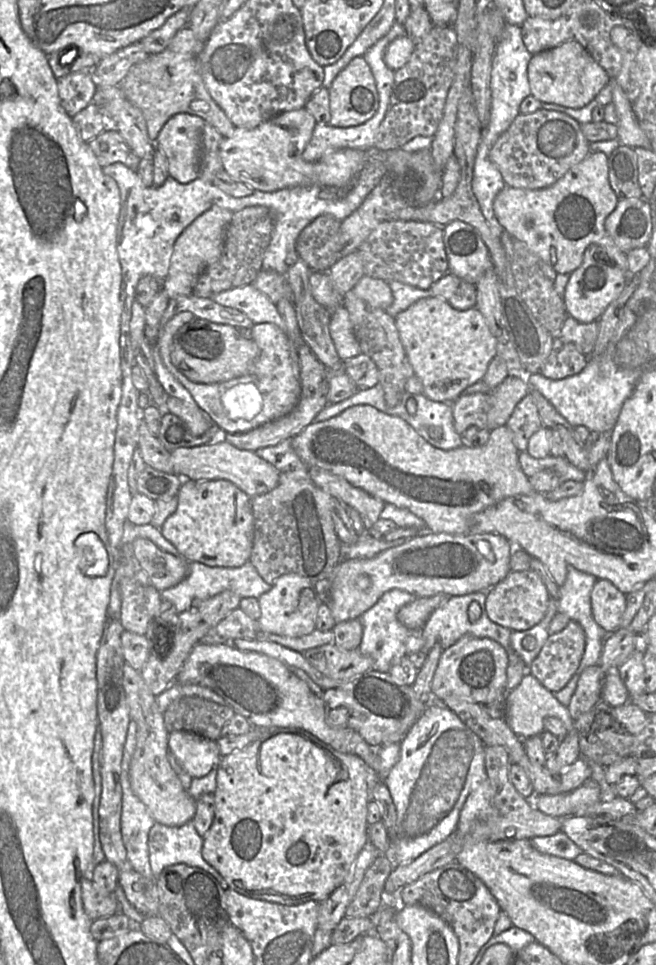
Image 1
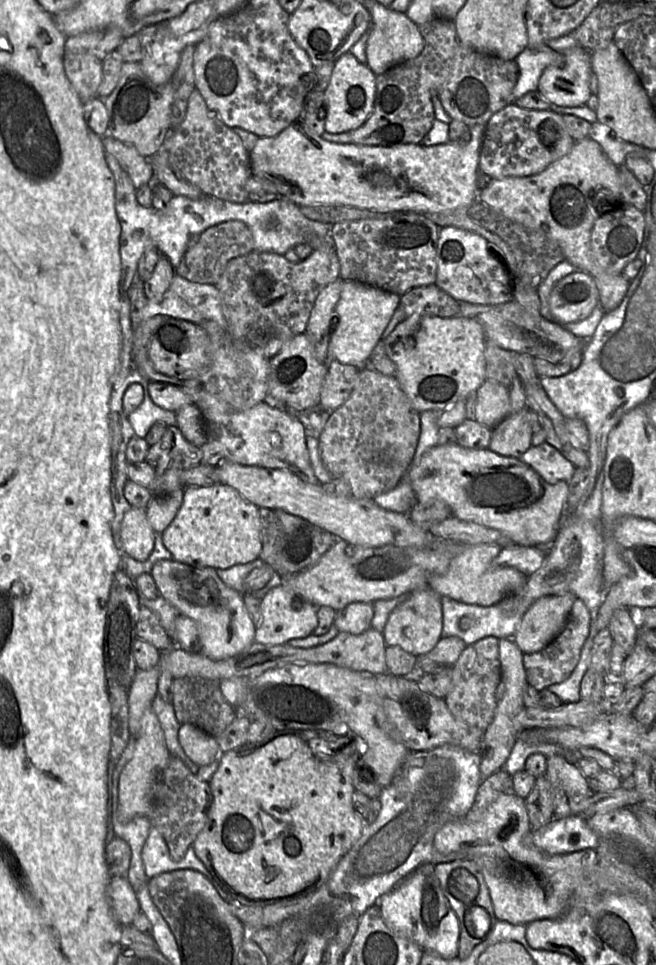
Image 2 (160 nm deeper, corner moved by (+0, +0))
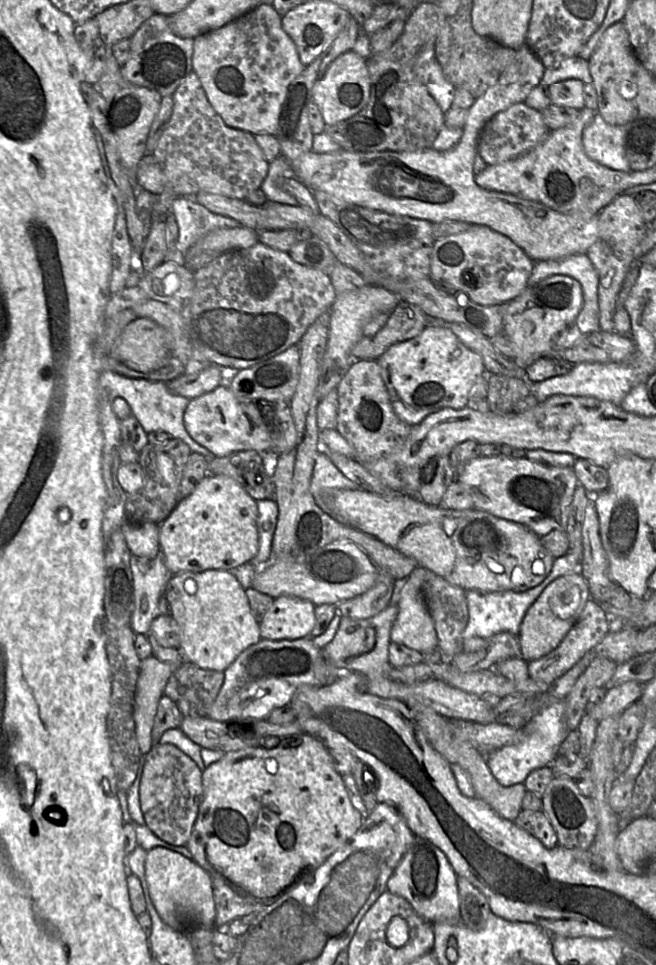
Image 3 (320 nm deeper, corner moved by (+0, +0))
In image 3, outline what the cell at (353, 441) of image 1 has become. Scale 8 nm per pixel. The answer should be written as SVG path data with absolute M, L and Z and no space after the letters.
M503 454L478 456L456 471L456 480L472 490L475 509L526 526L540 538L555 529L565 529L570 505L578 485L573 467L557 467L532 461L525 456L512 458Z

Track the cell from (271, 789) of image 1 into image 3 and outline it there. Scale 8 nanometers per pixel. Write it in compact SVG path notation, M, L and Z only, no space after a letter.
M306 733L289 736L272 748L259 746L228 752L222 759L205 769L202 774L202 783L203 799L186 847L192 854L194 861L204 868L211 877L223 879L251 903L267 905L274 903L301 876L322 865L357 832L363 822L363 817L350 801L342 775L333 766L329 749L321 739L313 738L313 735Z

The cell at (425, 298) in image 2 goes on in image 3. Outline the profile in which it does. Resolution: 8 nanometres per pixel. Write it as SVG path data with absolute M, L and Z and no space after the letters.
M401 300L386 324L372 337L373 358L378 359L391 345L412 339L428 326L429 316L417 305Z

